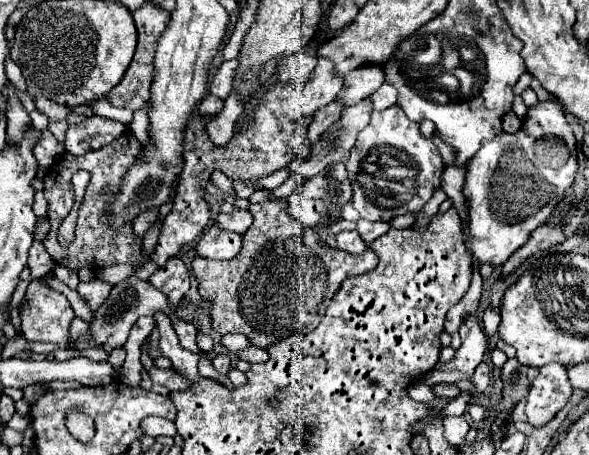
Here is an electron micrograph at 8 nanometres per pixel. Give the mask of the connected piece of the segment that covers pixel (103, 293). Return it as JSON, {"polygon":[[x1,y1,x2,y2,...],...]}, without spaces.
{"polygon":[[91,279,87,283,81,281,77,287,79,297,89,305,91,311,95,311,109,297,109,291,111,291,111,285,105,281,99,281,99,279]]}

